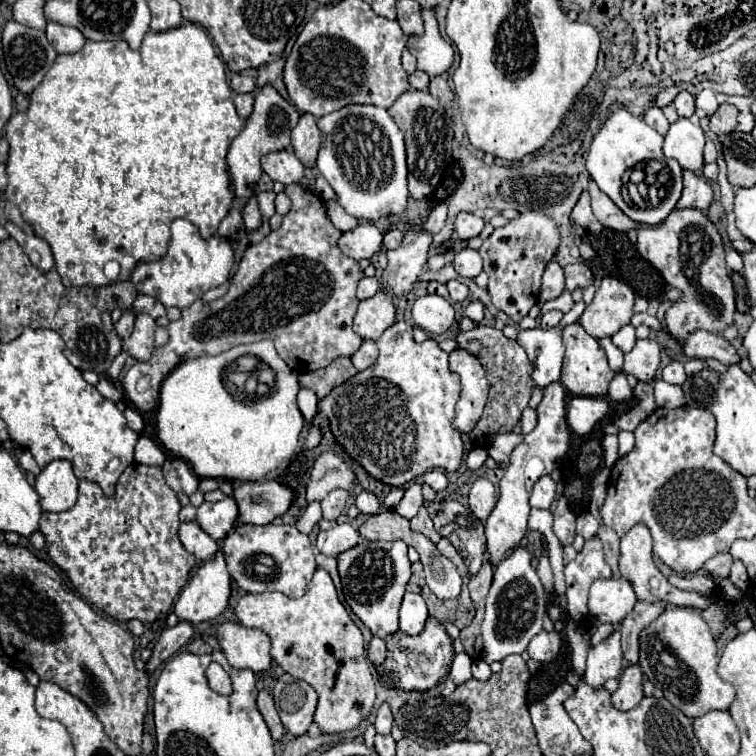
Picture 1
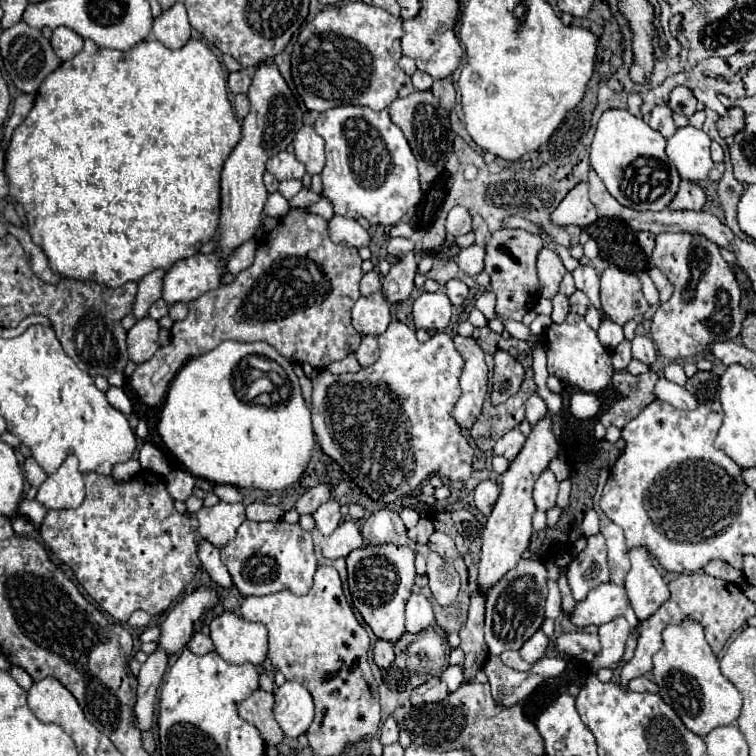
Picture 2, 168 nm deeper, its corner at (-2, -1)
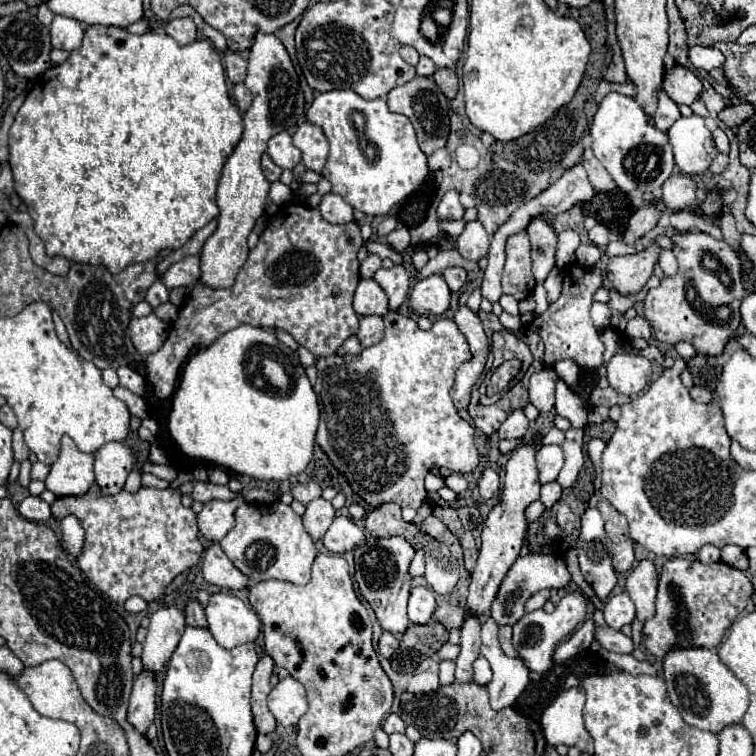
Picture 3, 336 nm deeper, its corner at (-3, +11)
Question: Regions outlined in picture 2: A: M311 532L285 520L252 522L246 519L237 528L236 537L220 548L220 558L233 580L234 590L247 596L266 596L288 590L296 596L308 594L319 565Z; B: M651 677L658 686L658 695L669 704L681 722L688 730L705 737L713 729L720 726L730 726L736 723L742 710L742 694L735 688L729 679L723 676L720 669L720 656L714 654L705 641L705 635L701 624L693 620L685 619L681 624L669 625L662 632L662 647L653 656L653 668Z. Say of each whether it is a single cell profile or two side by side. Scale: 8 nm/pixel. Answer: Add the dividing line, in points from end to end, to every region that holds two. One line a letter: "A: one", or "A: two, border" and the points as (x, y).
A: one
B: one

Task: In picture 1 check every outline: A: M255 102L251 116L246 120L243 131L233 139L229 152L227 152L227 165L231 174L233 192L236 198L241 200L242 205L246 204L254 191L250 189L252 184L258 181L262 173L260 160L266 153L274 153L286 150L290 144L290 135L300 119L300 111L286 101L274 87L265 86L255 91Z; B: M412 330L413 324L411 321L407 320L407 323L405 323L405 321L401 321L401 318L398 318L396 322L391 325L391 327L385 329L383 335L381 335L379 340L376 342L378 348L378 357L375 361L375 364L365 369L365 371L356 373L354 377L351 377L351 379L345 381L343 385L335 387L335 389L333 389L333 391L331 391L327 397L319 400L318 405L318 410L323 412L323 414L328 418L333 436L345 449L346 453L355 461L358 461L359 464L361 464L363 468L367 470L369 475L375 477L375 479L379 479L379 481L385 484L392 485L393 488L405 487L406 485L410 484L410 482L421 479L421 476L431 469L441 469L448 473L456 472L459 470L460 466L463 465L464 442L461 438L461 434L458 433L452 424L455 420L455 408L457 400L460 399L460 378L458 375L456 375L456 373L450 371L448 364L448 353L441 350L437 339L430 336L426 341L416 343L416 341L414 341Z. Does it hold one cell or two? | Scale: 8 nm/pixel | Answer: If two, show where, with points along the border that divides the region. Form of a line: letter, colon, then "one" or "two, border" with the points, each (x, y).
A: one
B: one

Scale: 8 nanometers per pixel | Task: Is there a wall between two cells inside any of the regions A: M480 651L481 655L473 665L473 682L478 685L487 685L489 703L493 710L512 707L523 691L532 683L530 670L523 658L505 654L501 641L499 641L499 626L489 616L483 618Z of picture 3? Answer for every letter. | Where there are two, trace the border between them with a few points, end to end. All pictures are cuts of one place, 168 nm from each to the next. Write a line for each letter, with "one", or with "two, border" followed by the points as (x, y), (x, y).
A: two, border (480, 655), (487, 661), (491, 671), (491, 677), (487, 684)

